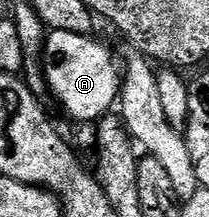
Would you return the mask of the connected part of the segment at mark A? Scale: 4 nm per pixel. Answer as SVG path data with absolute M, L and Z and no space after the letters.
M67 31L48 34L43 50L45 84L48 92L65 108L69 117L77 121L100 122L118 104L122 86L122 70L119 61L105 45L100 45L89 35L75 35Z

